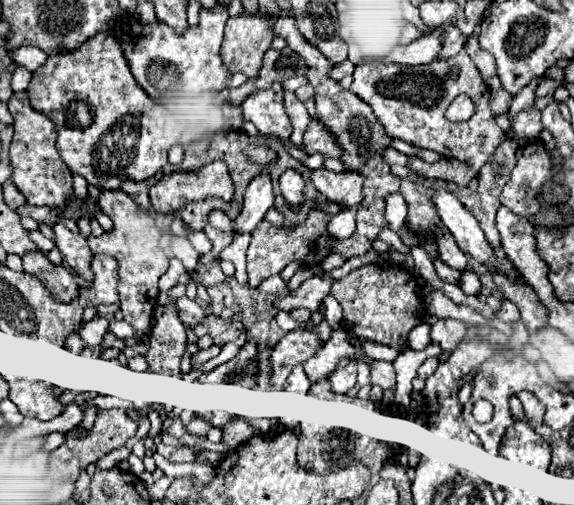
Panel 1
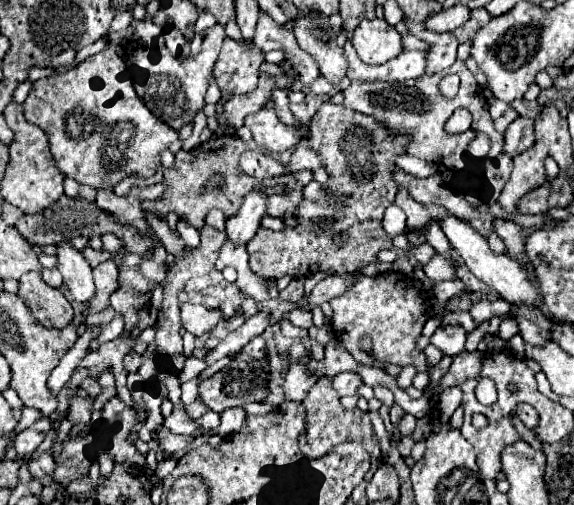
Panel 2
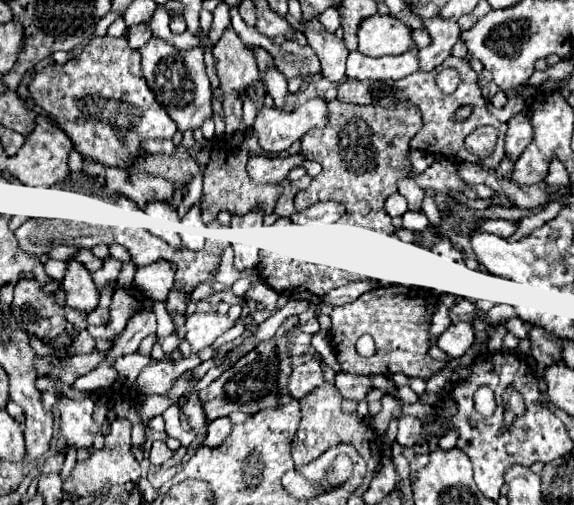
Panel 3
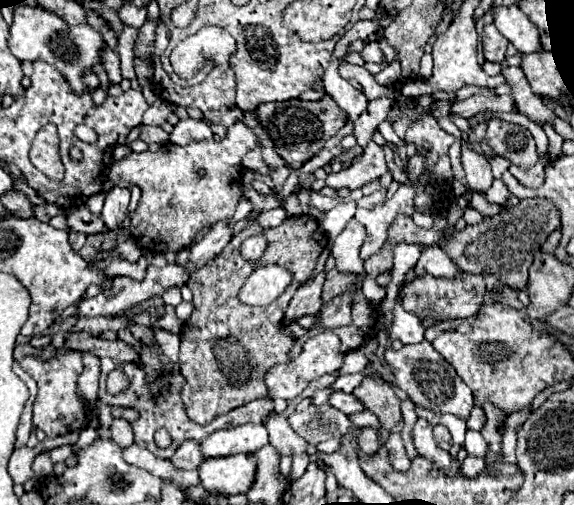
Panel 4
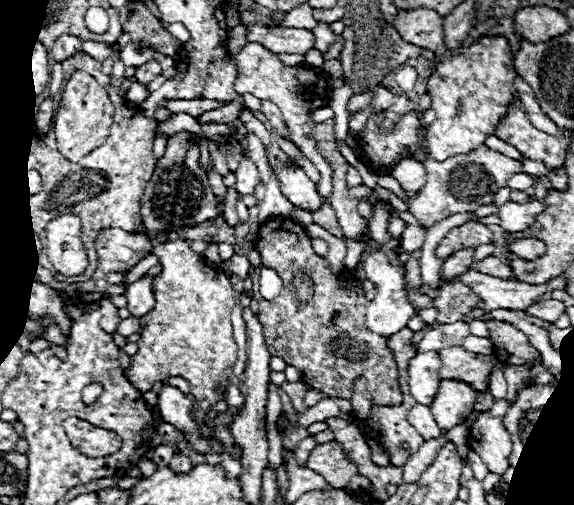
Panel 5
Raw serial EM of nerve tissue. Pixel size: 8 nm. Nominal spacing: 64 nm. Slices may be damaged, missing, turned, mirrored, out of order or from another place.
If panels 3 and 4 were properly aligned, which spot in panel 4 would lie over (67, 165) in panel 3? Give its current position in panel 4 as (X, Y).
(525, 284)

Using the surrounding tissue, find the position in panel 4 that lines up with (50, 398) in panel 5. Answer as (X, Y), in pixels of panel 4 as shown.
(60, 100)

